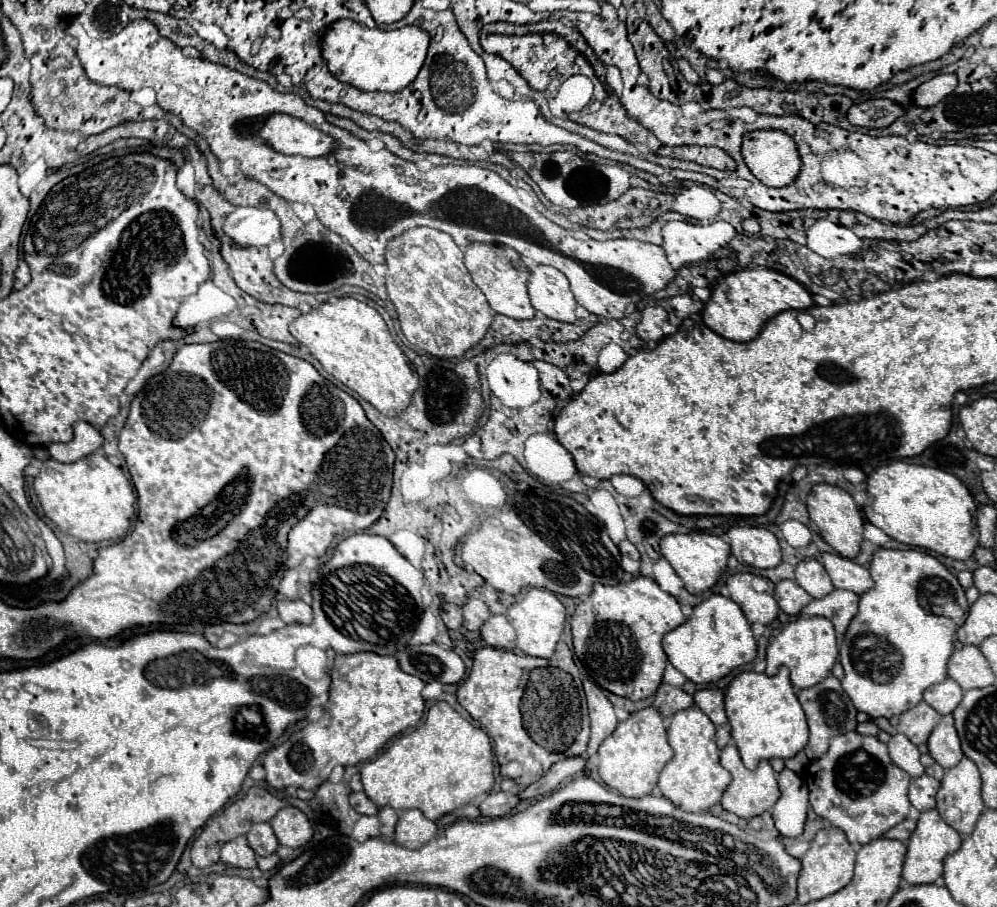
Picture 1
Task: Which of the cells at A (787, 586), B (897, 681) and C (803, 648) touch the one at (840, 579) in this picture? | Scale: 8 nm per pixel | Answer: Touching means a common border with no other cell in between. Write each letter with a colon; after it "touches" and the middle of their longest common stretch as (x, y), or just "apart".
A: apart
B: touches (871, 579)
C: apart

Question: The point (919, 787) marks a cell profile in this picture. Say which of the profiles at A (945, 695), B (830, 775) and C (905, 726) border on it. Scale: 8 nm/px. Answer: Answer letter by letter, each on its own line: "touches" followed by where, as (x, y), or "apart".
A: apart
B: touches (907, 794)
C: apart

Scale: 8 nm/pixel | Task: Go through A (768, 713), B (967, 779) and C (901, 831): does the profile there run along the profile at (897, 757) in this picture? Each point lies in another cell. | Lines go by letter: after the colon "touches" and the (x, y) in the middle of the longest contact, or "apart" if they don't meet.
A: apart
B: apart
C: apart

